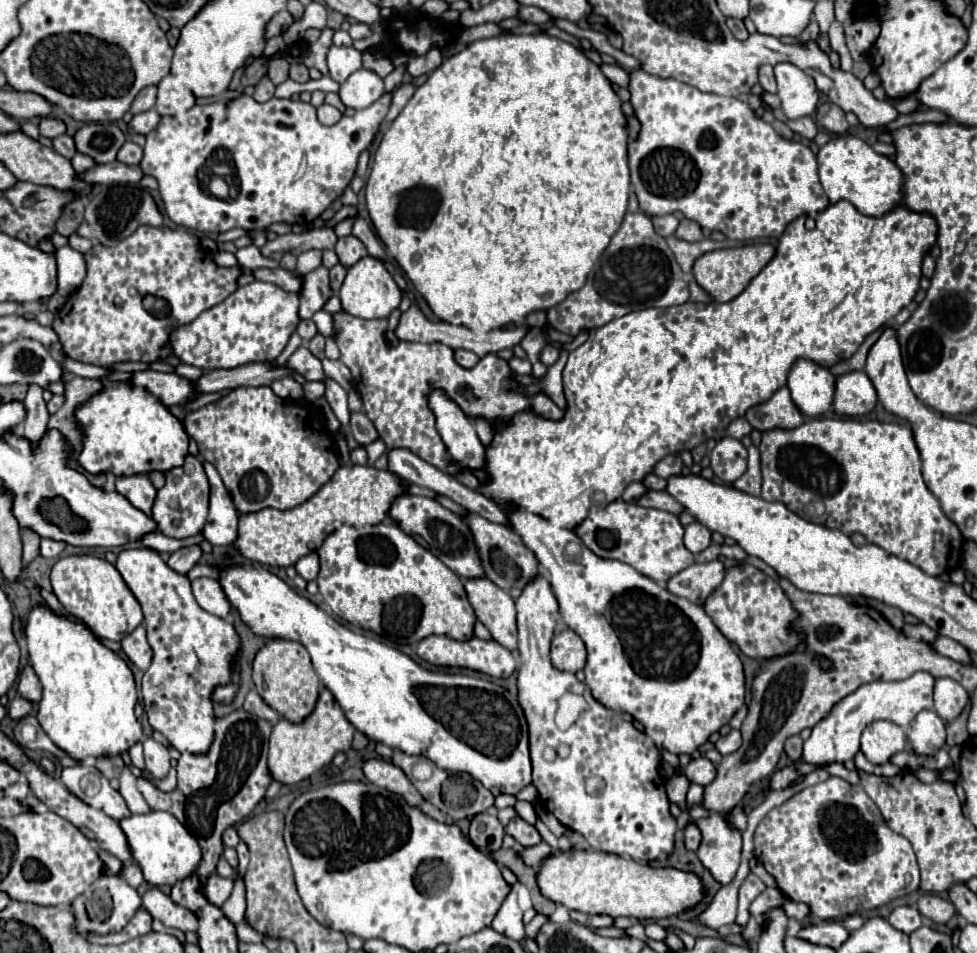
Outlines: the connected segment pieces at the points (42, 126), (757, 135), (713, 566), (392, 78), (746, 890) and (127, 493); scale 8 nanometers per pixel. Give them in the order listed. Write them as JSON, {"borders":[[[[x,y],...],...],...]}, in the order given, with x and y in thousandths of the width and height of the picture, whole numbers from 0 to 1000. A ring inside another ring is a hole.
{"borders":[[[[44,123],[40,127],[40,137],[42,137],[42,142],[46,142],[50,146],[56,146],[56,144],[67,140],[67,129],[56,125],[56,123]]],[[[646,75],[646,110],[656,127],[652,148],[644,150],[646,194],[654,209],[654,219],[666,228],[685,226],[691,219],[726,242],[738,242],[744,251],[769,253],[779,249],[799,249],[803,238],[818,226],[832,228],[849,215],[836,186],[836,169],[828,154],[801,146],[771,114],[752,104],[720,98],[691,83],[668,81],[660,75]]],[[[736,587],[726,591],[709,591],[697,601],[689,603],[683,612],[683,618],[689,624],[701,626],[709,633],[720,633],[722,626],[726,626],[726,622],[730,622],[730,618],[738,614],[740,599],[742,595]]],[[[404,70],[404,75],[394,81],[394,98],[402,98],[410,89],[412,77],[415,77],[415,70]]],[[[767,916],[765,922],[758,927],[758,931],[756,931],[756,958],[754,958],[754,969],[756,971],[760,971],[760,973],[765,971],[765,964],[767,964],[767,948],[781,933],[783,933],[781,924],[775,918],[771,918],[771,916]]],[[[120,501],[118,511],[120,511],[120,517],[124,517],[138,534],[155,542],[161,515],[153,505],[153,501]]]]}

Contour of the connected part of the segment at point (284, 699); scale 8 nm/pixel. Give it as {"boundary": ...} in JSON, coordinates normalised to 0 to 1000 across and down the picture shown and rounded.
{"boundary":[[[284,668],[265,681],[259,694],[259,717],[263,721],[263,727],[271,733],[277,744],[302,759],[310,757],[320,746],[329,721],[329,715],[320,702],[314,681],[304,673]]]}

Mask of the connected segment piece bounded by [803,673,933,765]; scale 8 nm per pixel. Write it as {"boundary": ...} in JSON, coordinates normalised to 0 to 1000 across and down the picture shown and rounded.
{"boundary":[[[937,706],[934,710],[924,715],[910,715],[910,717],[894,715],[889,719],[881,719],[877,727],[871,727],[869,731],[865,731],[865,736],[859,736],[851,744],[849,752],[844,752],[844,757],[838,757],[832,763],[830,773],[822,782],[822,799],[836,803],[853,799],[865,801],[873,796],[875,790],[879,788],[881,769],[889,759],[898,754],[908,754],[918,759],[920,763],[928,763],[941,746],[953,742],[955,742],[955,710],[951,706]]]}

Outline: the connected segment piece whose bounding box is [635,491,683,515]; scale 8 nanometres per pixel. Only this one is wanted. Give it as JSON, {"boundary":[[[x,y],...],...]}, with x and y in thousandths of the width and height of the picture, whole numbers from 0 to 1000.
{"boundary":[[[662,515],[656,522],[652,522],[650,528],[656,532],[668,532],[668,534],[685,536],[689,540],[695,540],[699,536],[699,532],[689,522],[685,522],[685,517],[681,517],[681,515]]]}

